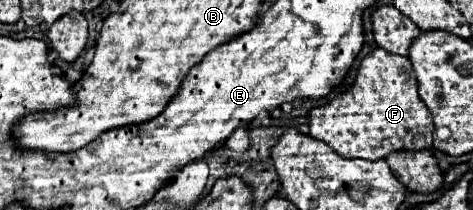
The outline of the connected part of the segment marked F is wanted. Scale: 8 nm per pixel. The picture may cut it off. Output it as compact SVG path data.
M381 47L361 59L353 85L329 103L309 111L309 135L325 141L341 157L377 161L401 149L431 149L433 117L417 95L417 79L407 57Z

